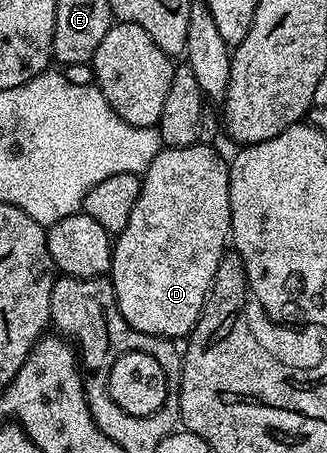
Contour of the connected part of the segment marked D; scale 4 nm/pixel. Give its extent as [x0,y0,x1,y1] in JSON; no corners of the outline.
[110,143,230,339]

